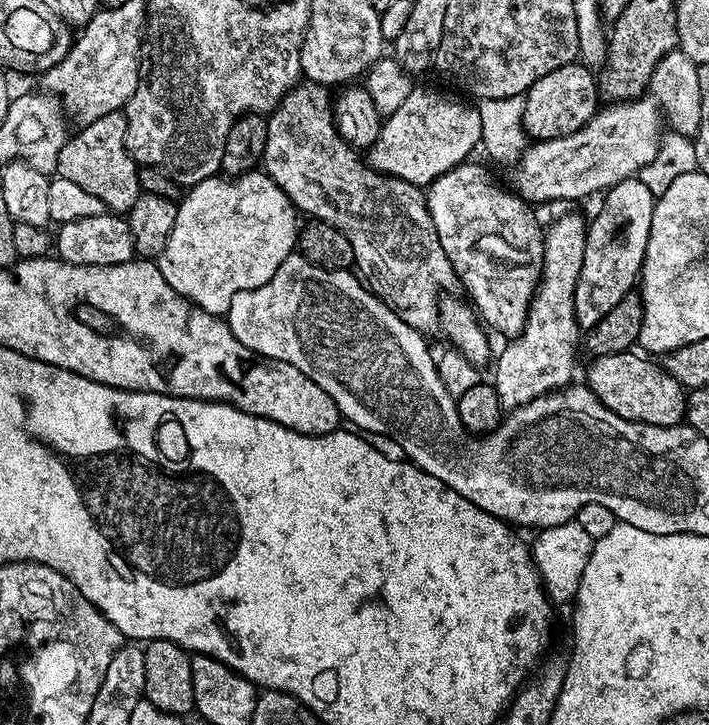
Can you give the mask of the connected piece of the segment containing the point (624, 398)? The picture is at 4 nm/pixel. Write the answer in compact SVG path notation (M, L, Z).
M636 350L597 356L588 368L586 387L600 399L602 406L622 418L639 424L675 428L686 416L686 390L678 378L664 369L663 363L656 361L655 364L652 360L655 359L645 358Z

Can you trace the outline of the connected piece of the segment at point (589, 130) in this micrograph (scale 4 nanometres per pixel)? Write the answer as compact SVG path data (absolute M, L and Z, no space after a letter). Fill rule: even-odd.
M648 96L617 101L601 107L590 122L574 134L531 143L515 161L512 184L517 196L539 206L558 199L577 202L596 192L606 192L618 183L633 179L657 156L664 134L659 103Z

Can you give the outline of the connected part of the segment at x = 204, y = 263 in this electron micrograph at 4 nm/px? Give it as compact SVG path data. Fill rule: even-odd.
M253 170L235 178L217 174L191 185L179 201L174 230L170 230L170 242L158 257L162 278L174 286L189 304L223 317L228 311L234 294L242 290L254 290L270 278L282 266L284 259L293 255L297 247L298 209L287 194L272 181L267 172Z

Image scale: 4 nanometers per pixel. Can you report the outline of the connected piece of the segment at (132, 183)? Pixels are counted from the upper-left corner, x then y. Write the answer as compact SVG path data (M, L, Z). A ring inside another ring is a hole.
M123 111L111 112L94 122L83 125L79 129L81 132L69 135L68 140L62 146L62 154L58 154L58 166L56 172L62 178L70 182L75 182L82 186L89 194L94 194L94 198L102 198L105 209L112 214L127 214L134 206L134 202L139 198L141 188L139 184L139 167L126 146L126 118Z

